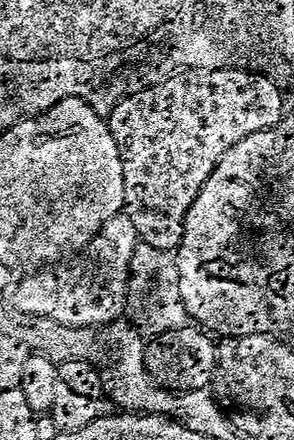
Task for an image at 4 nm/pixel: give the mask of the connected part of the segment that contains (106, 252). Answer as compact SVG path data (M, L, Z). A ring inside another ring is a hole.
M121 213L114 220L106 220L102 232L71 260L29 273L16 290L19 313L36 318L49 318L63 326L88 330L119 322L129 309L128 285L134 252L141 246L134 220Z

